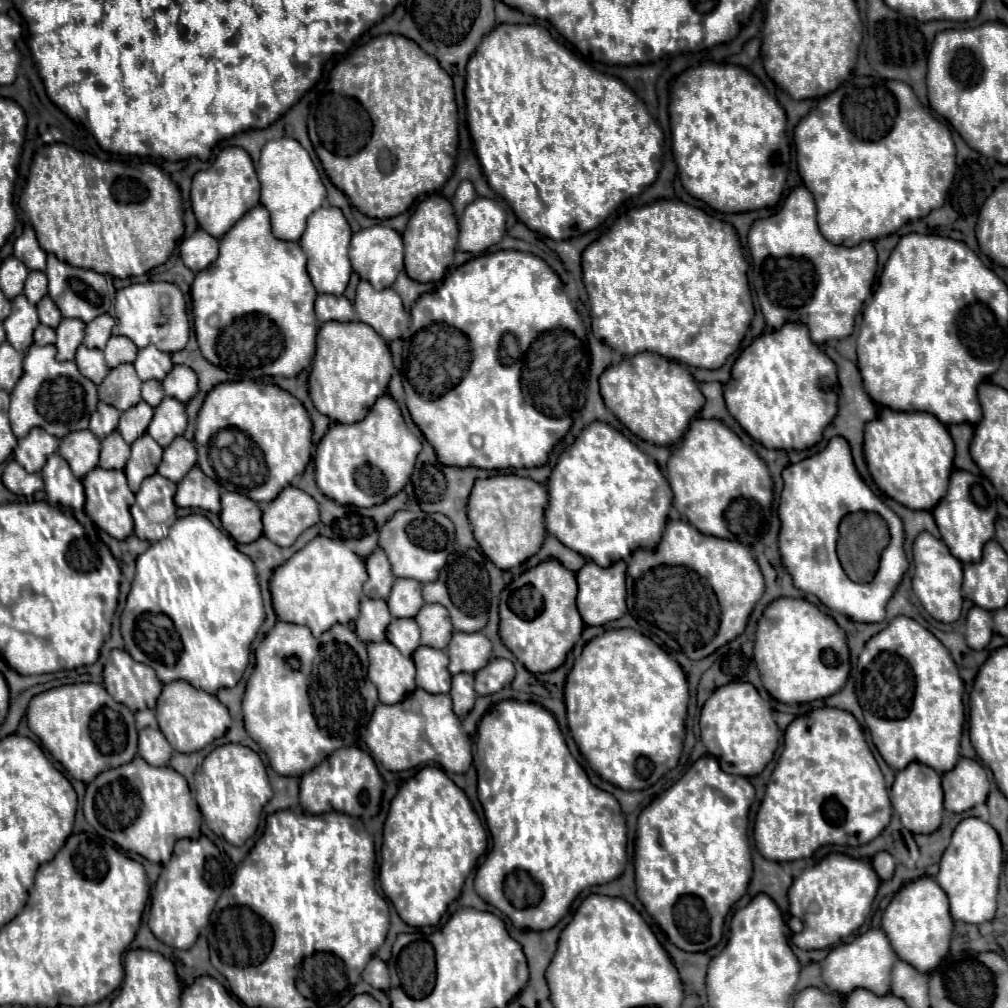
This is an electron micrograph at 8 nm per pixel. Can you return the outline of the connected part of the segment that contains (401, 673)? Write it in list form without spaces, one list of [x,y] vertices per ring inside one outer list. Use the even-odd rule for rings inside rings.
[[[370,642],[368,656],[368,678],[372,678],[382,704],[402,702],[412,690],[416,690],[414,662],[412,658],[404,658],[396,646],[390,642]]]

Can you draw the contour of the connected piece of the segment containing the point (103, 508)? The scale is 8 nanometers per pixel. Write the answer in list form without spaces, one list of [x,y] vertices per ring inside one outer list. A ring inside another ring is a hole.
[[[94,468],[84,480],[84,490],[86,490],[86,514],[88,518],[104,532],[114,536],[116,540],[124,540],[132,536],[134,532],[134,522],[130,516],[130,506],[134,504],[134,494],[130,492],[126,484],[126,476],[122,470],[104,470],[104,468]]]

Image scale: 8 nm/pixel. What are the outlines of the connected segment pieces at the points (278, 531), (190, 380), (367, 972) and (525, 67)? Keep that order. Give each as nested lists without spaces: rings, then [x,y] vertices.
[[[286,486],[276,500],[262,506],[262,522],[268,540],[292,546],[304,530],[318,522],[318,504],[304,490]]]
[[[178,364],[164,378],[162,386],[164,386],[164,394],[166,396],[172,396],[172,398],[176,398],[176,400],[186,404],[198,392],[198,378],[196,378],[192,368]]]
[[[374,956],[374,958],[368,962],[368,966],[364,968],[362,978],[364,978],[364,982],[368,982],[372,988],[378,988],[378,990],[384,990],[384,992],[386,992],[388,986],[390,986],[388,968],[386,968],[386,964],[384,964],[378,956]]]
[[[500,24],[496,26],[488,36],[482,38],[478,50],[472,54],[468,66],[466,66],[466,120],[468,128],[474,140],[476,154],[480,158],[484,176],[488,184],[506,200],[510,202],[510,208],[518,216],[520,222],[524,222],[532,232],[538,232],[540,236],[552,238],[552,240],[568,240],[574,236],[582,236],[596,226],[600,226],[612,210],[622,204],[624,200],[642,194],[654,180],[658,178],[660,166],[662,166],[662,130],[648,114],[642,100],[638,100],[632,90],[622,84],[620,80],[600,74],[594,68],[590,68],[586,62],[578,60],[568,48],[558,44],[550,32],[536,24]]]

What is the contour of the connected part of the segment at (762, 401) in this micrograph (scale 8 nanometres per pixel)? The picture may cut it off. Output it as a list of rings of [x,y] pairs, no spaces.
[[[802,322],[784,324],[780,330],[758,336],[734,362],[732,376],[724,386],[726,408],[732,418],[762,446],[774,450],[806,450],[822,440],[824,428],[838,412],[836,364],[810,340],[808,326]]]

